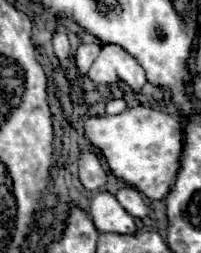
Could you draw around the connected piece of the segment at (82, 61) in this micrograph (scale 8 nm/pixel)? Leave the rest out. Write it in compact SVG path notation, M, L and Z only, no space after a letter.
M80 44L78 46L78 50L76 50L76 66L78 66L78 70L84 74L90 66L92 66L92 62L98 58L98 54L100 54L100 46L98 44Z

